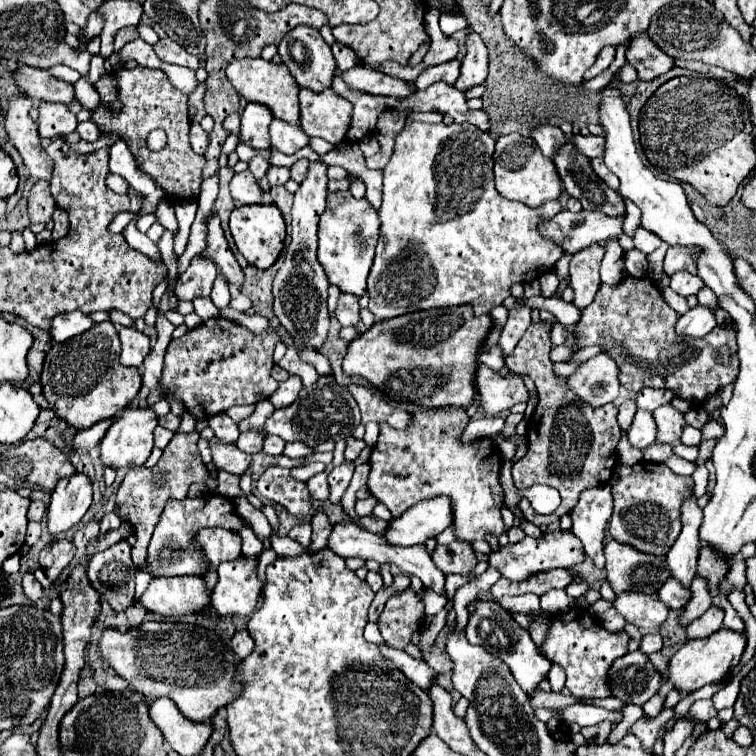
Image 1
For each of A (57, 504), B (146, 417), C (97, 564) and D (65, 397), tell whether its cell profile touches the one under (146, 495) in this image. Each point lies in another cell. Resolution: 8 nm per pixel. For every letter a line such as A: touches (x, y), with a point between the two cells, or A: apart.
A: apart
B: touches (136, 466)
C: touches (131, 559)
D: apart

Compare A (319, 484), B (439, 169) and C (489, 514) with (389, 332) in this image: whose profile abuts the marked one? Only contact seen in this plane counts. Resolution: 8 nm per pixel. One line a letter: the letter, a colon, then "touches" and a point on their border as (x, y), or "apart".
A: apart
B: touches (433, 308)
C: touches (444, 408)

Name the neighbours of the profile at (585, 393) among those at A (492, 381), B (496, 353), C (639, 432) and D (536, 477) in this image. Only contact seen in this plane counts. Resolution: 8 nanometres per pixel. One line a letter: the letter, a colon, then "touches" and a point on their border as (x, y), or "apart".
A: apart
B: apart
C: apart
D: touches (580, 398)

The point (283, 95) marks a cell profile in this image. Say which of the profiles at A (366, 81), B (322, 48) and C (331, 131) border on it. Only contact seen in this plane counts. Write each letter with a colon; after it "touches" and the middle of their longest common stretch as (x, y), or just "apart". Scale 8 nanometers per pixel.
A: apart
B: touches (292, 74)
C: touches (299, 108)

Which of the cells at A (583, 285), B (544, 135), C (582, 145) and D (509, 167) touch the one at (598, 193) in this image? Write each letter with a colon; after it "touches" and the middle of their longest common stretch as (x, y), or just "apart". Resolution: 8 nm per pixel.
A: apart
B: touches (559, 151)
C: touches (577, 150)
D: touches (558, 174)

